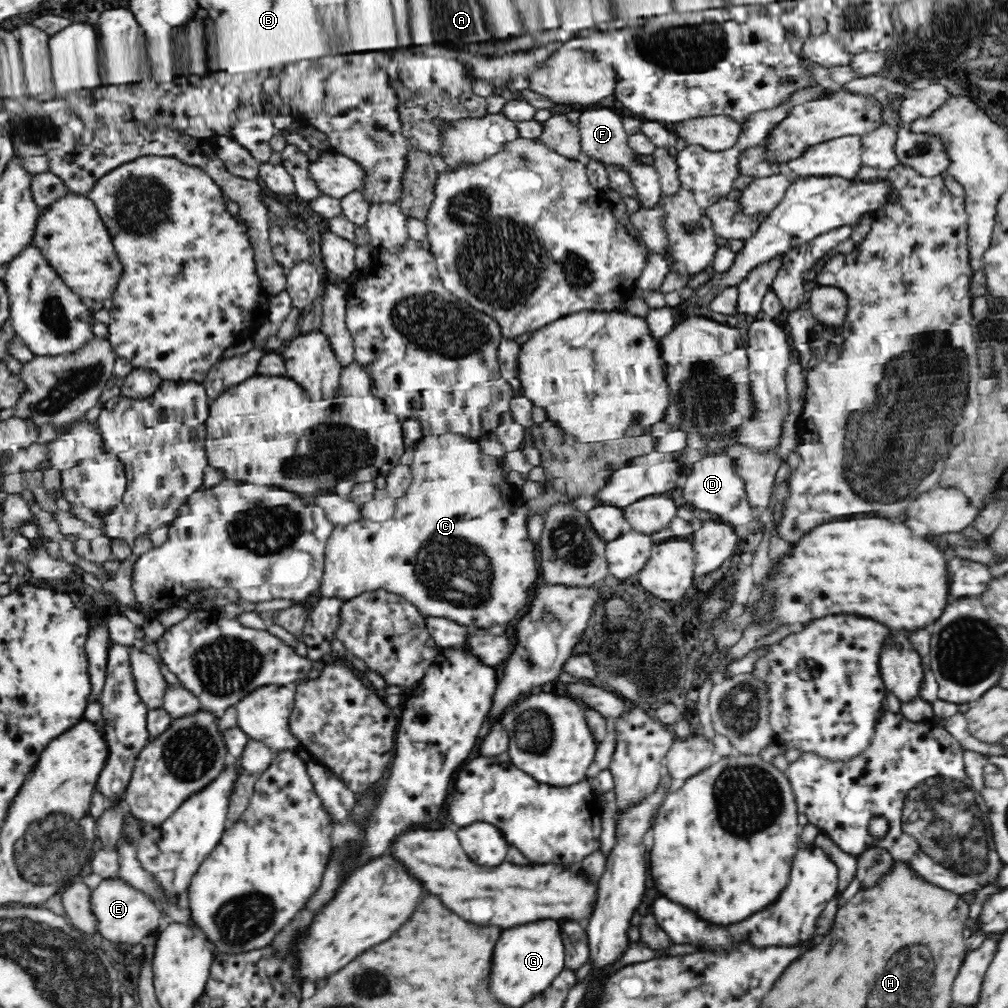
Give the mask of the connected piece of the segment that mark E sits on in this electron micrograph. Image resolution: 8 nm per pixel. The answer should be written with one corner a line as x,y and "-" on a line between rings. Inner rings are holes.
115,878
104,879
90,891
89,905
95,920
95,933
115,943
142,943
149,932
160,924
162,918
162,908
158,907
158,903
154,903
143,891
134,890

